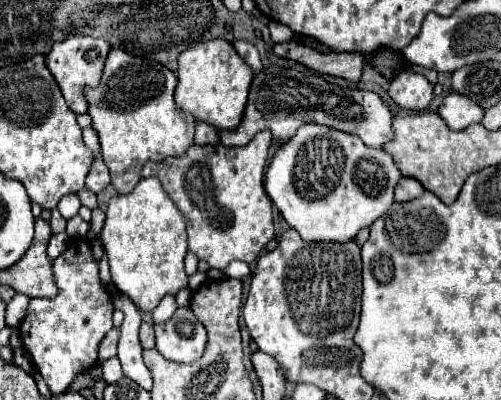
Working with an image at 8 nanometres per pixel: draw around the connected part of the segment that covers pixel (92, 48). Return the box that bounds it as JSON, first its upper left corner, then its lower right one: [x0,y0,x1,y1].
[47,35,111,115]

